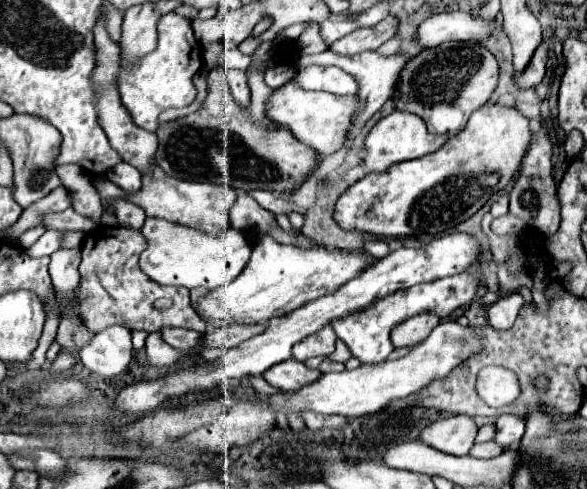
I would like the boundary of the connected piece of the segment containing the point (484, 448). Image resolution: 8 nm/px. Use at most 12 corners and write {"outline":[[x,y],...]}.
{"outline":[[477,443],[471,447],[473,457],[491,457],[499,455],[503,449],[497,443]]}

